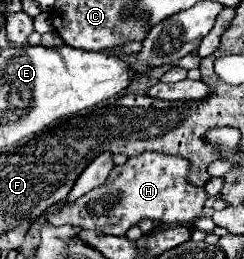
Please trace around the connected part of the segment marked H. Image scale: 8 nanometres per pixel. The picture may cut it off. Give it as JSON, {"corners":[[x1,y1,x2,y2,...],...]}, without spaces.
{"corners":[[144,152,140,156,128,158,126,164,116,166,100,188,94,188,90,194,84,194,78,200,66,206,62,204,54,212,48,212,46,220,52,226,70,224,76,228,100,230,112,236,124,236,126,230,138,224,142,218,166,224,190,224,196,218,200,218,208,196,204,188,186,182,188,170,190,170,188,160,180,156]]}

